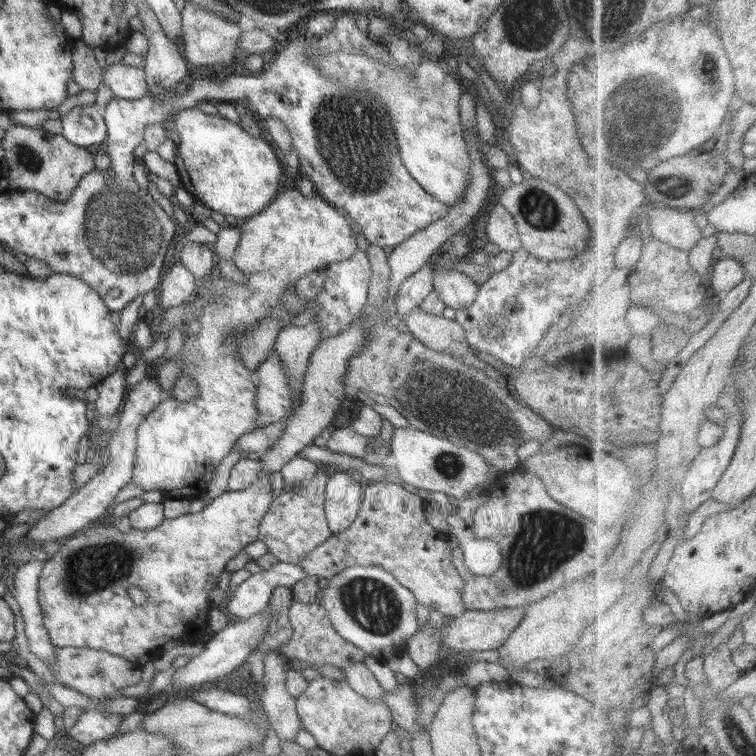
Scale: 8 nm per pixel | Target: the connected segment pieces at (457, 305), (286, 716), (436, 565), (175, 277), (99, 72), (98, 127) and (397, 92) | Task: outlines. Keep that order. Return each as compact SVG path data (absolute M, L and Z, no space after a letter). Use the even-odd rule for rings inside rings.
M436 267L433 279L433 290L438 297L446 303L446 306L455 310L466 308L474 302L479 286L468 276L456 270L446 270Z
M272 650L263 654L265 690L259 696L261 704L268 714L270 727L280 738L295 741L296 733L302 729L297 715L295 698L291 697L286 687L286 672L292 667L287 659Z
M371 482L364 483L363 497L359 515L346 530L332 533L332 536L317 546L309 557L298 561L298 566L306 570L310 576L318 576L325 582L341 570L349 566L380 566L382 569L392 573L398 582L411 590L416 597L417 603L432 611L438 611L447 619L460 618L467 611L462 600L462 591L465 585L460 573L452 564L452 549L455 546L452 538L442 532L438 532L426 521L423 500L417 494L410 493L407 489L393 483Z
M178 260L175 263L157 286L158 300L164 310L186 303L197 295L197 279Z
M81 38L77 39L72 50L72 77L83 91L96 92L103 84L103 69L100 68L93 49Z
M82 104L61 117L62 134L66 141L80 147L101 144L107 138L102 109L96 104Z
M307 37L307 43L311 44L316 55L312 57L314 66L324 74L326 78L334 78L346 87L366 88L372 92L372 96L384 104L384 110L388 112L388 118L394 126L396 140L398 140L399 158L403 166L407 168L410 175L414 177L421 188L434 196L438 201L444 202L449 208L455 206L464 195L466 185L470 181L469 171L471 161L467 152L467 145L463 140L463 130L461 125L459 100L462 91L462 83L458 83L454 74L444 72L438 62L429 59L426 55L422 56L420 64L416 66L416 73L410 73L402 69L398 61L382 61L382 59L372 59L366 53L342 51L324 51L318 37Z

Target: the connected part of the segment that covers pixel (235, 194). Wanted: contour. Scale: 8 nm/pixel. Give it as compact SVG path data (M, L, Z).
M198 108L175 114L173 127L180 135L176 161L182 187L200 205L225 216L250 218L259 214L280 192L282 166L272 146L250 136L240 124L221 116L206 116Z

